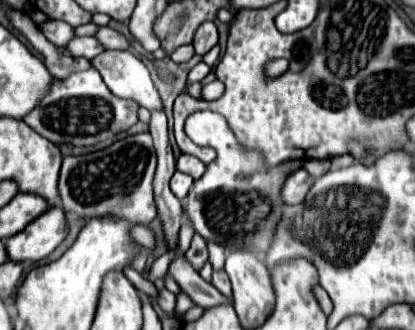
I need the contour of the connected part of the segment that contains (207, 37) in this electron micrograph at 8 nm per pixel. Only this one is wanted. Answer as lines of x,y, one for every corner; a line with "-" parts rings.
206,21
200,25
200,30
194,34
194,51
195,54
204,56
212,46
216,46
219,41
219,33
213,21

